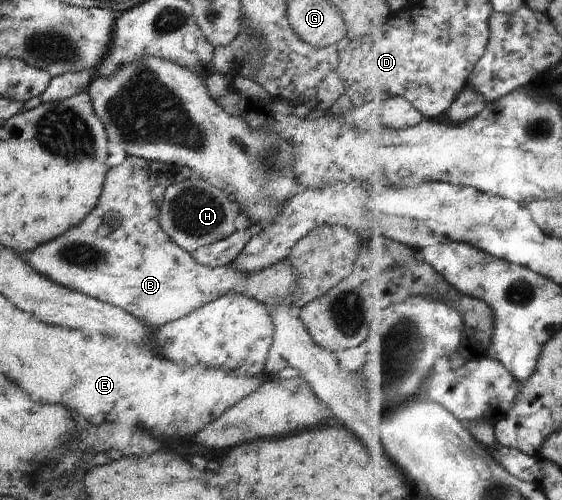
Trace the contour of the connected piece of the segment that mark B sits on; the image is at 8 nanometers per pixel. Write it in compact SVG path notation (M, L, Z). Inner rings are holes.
M127 155L122 164L109 169L97 206L87 214L87 218L81 224L67 230L59 238L37 246L33 252L22 254L21 258L37 272L51 278L53 282L122 308L152 329L158 329L171 321L189 316L202 306L219 300L225 294L243 294L247 298L257 300L259 304L264 304L271 312L279 306L289 306L289 310L295 312L297 309L293 307L293 302L295 302L297 278L288 259L275 262L253 274L239 272L229 264L211 268L193 260L190 253L165 234L159 224L159 214L165 190L177 182L171 168L173 165Z

